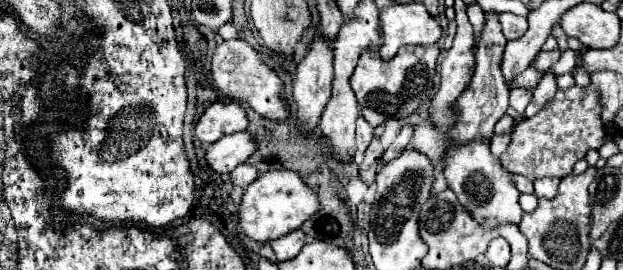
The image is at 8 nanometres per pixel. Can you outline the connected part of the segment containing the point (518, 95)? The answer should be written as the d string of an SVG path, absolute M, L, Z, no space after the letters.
M511 89L511 97L509 97L509 105L515 109L515 111L519 111L519 115L517 119L514 119L515 123L519 123L524 117L525 107L527 107L527 103L531 101L531 89Z

